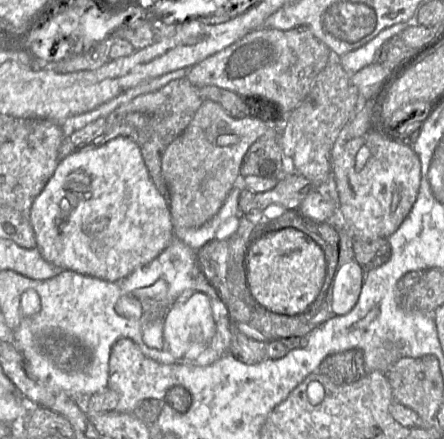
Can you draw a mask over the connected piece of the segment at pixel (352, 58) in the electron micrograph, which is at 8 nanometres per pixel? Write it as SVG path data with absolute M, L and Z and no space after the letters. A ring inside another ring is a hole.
M398 23L385 28L368 43L339 57L340 64L349 74L354 74L365 66L370 65L382 45L392 37L401 35L408 24Z

